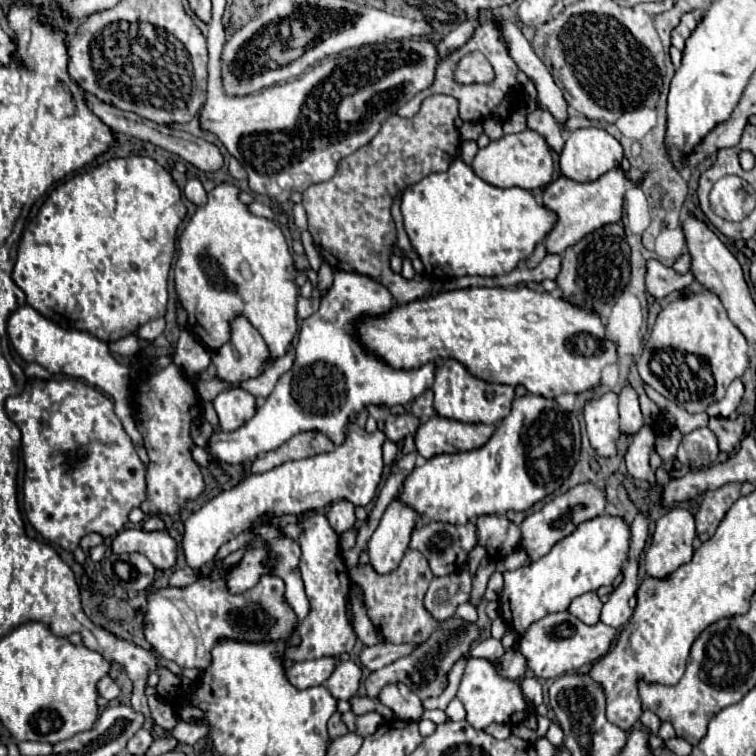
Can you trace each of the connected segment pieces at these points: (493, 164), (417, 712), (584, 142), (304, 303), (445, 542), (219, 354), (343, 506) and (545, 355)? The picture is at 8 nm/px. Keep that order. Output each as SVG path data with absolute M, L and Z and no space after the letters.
M524 129L522 133L504 135L502 139L480 149L472 161L472 171L494 187L520 187L532 191L546 187L552 181L554 165L546 139L532 129Z
M388 683L380 691L378 699L386 707L390 707L396 717L400 717L404 721L418 721L422 711L424 711L422 701L418 699L418 695L412 693L408 689L408 685L404 685L404 683Z
M588 127L588 129L576 129L576 131L568 133L564 151L560 155L560 169L562 169L562 175L572 181L590 183L590 181L596 181L598 177L602 177L604 173L618 169L622 159L624 159L622 145L610 133L606 133L604 129L598 129L598 127Z
M298 297L298 317L300 319L306 319L312 313L316 313L318 307L320 307L320 299L314 299L314 297L304 299L304 297Z
M424 519L420 527L412 531L410 549L418 549L426 555L434 575L448 575L462 569L476 543L476 525L472 521L464 525L448 525Z
M238 317L232 321L232 339L218 351L212 351L212 363L220 381L240 383L260 377L274 359L260 333L244 317Z
M336 501L330 505L330 513L328 513L328 521L330 525L338 531L344 533L348 529L354 527L354 505L350 501Z
M472 287L458 291L442 291L434 297L424 297L408 305L396 305L388 315L364 319L358 327L360 341L366 349L396 369L416 369L437 357L454 357L474 377L488 383L524 385L530 393L542 397L560 397L562 393L582 393L600 387L600 373L606 365L618 361L616 343L606 339L606 325L596 317L558 297L556 293L534 291L528 287L516 289L488 289Z

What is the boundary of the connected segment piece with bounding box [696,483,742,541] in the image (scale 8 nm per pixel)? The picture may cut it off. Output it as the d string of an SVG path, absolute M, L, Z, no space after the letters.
M728 483L720 489L712 489L704 493L704 499L700 503L700 509L696 513L696 533L702 541L708 541L714 531L718 529L720 521L732 507L732 503L740 497L742 483Z

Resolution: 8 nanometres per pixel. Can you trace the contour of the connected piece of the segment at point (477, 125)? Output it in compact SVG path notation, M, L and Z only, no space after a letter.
M465 122L459 129L458 132L462 141L474 140L483 133L482 124L480 122Z

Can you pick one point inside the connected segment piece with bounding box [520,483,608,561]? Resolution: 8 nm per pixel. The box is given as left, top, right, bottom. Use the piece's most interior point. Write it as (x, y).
(559, 517)

